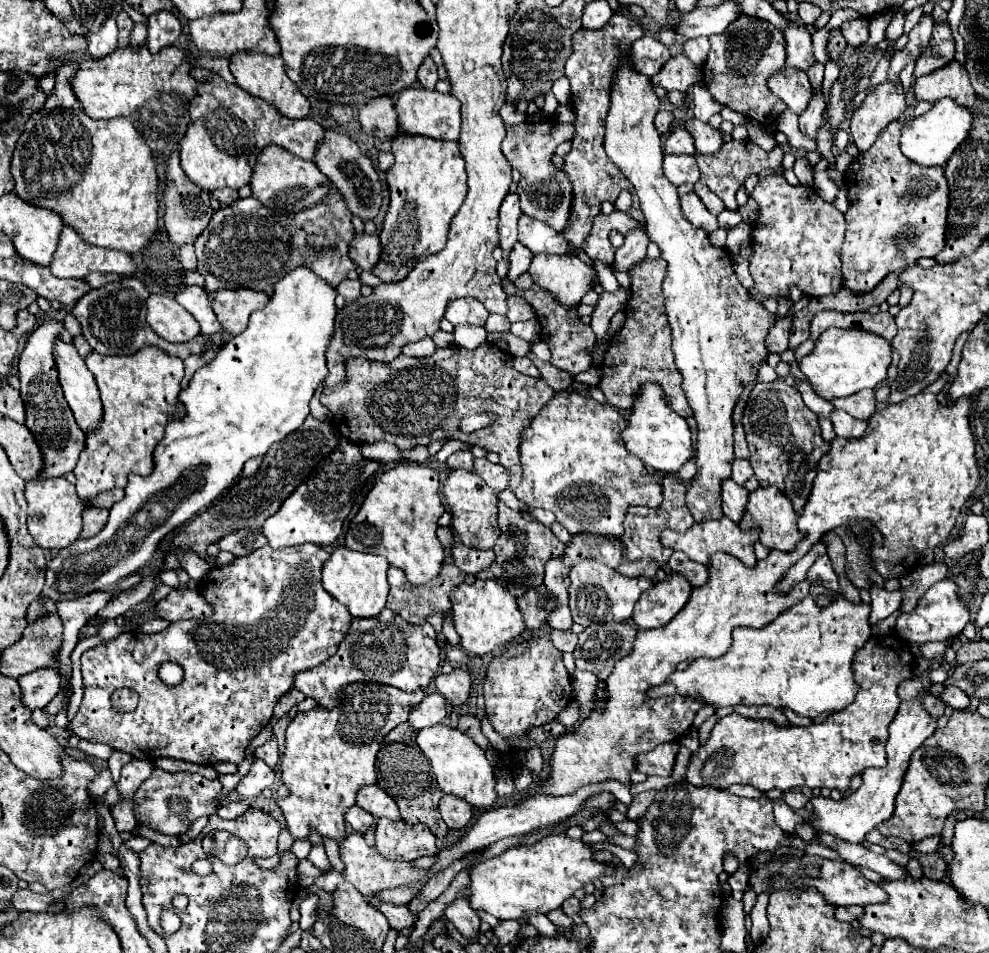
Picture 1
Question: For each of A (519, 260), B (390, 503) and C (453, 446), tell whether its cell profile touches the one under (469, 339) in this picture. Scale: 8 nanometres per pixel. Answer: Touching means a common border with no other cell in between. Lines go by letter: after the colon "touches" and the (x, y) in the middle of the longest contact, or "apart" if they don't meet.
A: apart
B: apart
C: apart

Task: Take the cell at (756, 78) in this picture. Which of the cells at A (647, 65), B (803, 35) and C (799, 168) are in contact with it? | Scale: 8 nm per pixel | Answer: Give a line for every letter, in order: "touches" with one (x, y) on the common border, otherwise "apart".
A: apart
B: touches (785, 48)
C: apart

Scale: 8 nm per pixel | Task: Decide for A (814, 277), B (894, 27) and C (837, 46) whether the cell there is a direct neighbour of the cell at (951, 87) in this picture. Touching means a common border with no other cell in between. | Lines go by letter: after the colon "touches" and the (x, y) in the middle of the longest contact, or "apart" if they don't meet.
A: apart
B: apart
C: apart

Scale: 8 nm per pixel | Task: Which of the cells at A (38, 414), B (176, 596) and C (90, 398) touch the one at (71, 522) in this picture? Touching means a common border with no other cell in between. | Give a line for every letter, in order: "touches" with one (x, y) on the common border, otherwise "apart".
A: touches (51, 477)
B: apart
C: apart

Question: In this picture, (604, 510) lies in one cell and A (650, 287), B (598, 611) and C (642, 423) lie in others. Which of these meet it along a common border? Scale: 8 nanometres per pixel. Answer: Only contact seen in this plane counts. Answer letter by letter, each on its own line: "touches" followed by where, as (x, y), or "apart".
A: touches (615, 407)
B: apart
C: touches (627, 448)

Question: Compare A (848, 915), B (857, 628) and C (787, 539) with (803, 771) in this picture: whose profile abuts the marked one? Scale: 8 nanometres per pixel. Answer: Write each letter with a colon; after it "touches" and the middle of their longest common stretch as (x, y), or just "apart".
A: apart
B: touches (854, 677)
C: apart

